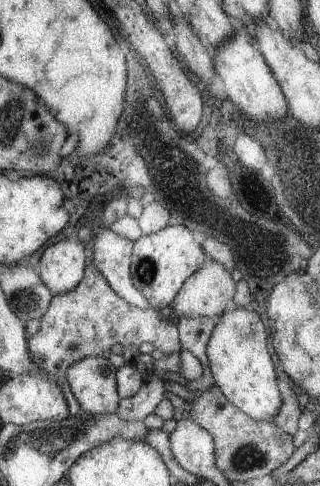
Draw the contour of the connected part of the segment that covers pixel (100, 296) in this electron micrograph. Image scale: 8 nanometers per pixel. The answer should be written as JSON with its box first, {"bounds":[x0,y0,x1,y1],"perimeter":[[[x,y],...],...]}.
{"bounds":[27,263,181,379],"perimeter":[[[93,263],[86,265],[82,281],[68,293],[55,295],[49,303],[48,311],[39,319],[40,328],[34,335],[27,336],[27,347],[31,354],[31,359],[44,371],[54,375],[56,379],[65,379],[66,372],[74,365],[76,361],[80,361],[85,357],[105,357],[109,358],[111,347],[118,343],[127,348],[130,345],[140,346],[144,341],[148,341],[156,347],[156,352],[165,356],[172,353],[180,353],[181,343],[179,340],[179,331],[176,322],[170,323],[162,319],[159,313],[154,309],[140,309],[130,305],[126,300],[122,299],[111,287],[102,273],[94,267]]]}

